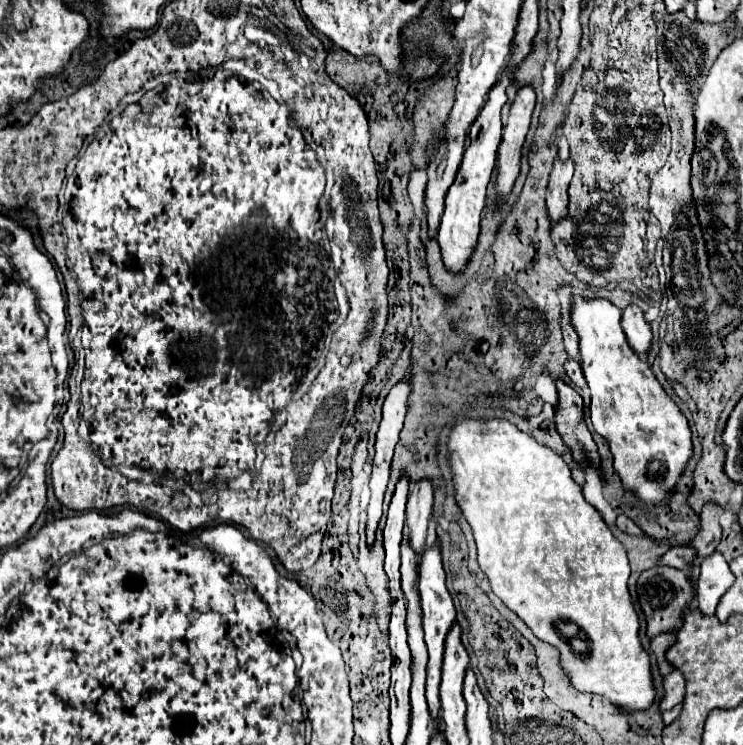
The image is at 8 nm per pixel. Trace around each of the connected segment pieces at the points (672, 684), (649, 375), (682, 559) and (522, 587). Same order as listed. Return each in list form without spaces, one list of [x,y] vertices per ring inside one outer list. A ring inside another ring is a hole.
[[[675,669],[673,673],[669,673],[667,677],[663,677],[663,699],[661,699],[661,713],[675,707],[677,703],[683,701],[685,697],[685,681],[683,681],[683,675]]]
[[[573,295],[571,297],[571,327],[575,329],[579,337],[579,355],[581,355],[579,361],[581,361],[587,385],[591,389],[591,405],[589,405],[591,421],[593,421],[595,431],[609,441],[615,471],[621,475],[623,485],[631,489],[643,503],[667,501],[669,491],[675,487],[677,479],[681,477],[691,457],[691,429],[687,425],[687,419],[679,411],[679,407],[669,399],[669,395],[663,391],[663,387],[655,379],[653,371],[649,369],[649,363],[643,361],[647,359],[647,351],[651,345],[651,327],[645,321],[643,311],[639,309],[639,305],[631,303],[623,309],[623,315],[621,315],[621,309],[615,307],[607,297]]]
[[[671,547],[665,555],[661,555],[661,563],[681,569],[683,573],[689,573],[691,569],[691,557],[695,557],[695,553],[691,553],[691,547]]]
[[[469,417],[461,419],[459,423],[455,423],[451,427],[447,449],[449,449],[449,465],[451,465],[451,473],[453,473],[453,485],[455,485],[455,501],[457,501],[459,509],[463,511],[467,523],[473,529],[473,537],[475,537],[475,543],[477,543],[477,561],[479,561],[481,571],[487,575],[493,593],[527,623],[527,627],[533,631],[533,635],[537,639],[543,639],[543,641],[555,645],[561,651],[563,669],[567,669],[567,675],[571,677],[571,683],[575,685],[575,689],[583,689],[583,691],[607,697],[613,703],[617,703],[621,709],[627,709],[627,711],[647,709],[651,705],[653,697],[655,697],[655,689],[653,689],[653,679],[651,679],[649,655],[641,647],[639,635],[637,635],[639,617],[637,617],[637,613],[631,605],[631,595],[629,595],[629,589],[627,589],[627,579],[629,579],[627,551],[613,537],[613,533],[605,525],[601,513],[585,501],[583,491],[571,479],[571,469],[567,467],[563,457],[557,451],[553,451],[551,447],[545,447],[545,445],[537,443],[535,437],[531,437],[529,433],[523,433],[521,429],[517,429],[513,423],[509,423],[505,419],[485,419],[485,421],[483,419],[469,419]],[[559,621],[573,621],[579,627],[579,635],[573,641],[567,641],[565,637],[561,637],[555,629],[555,625]]]

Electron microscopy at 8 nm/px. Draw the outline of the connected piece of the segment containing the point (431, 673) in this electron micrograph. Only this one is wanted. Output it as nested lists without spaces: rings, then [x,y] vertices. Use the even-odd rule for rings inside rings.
[[[439,543],[433,547],[427,547],[427,553],[423,553],[423,565],[419,565],[419,597],[421,597],[421,611],[423,611],[423,629],[425,629],[425,643],[429,649],[429,663],[427,663],[427,701],[429,711],[435,723],[441,721],[439,711],[439,683],[441,683],[441,663],[443,663],[443,651],[445,651],[445,637],[451,631],[455,623],[455,607],[453,599],[445,587],[445,571],[441,567],[441,555],[439,555]]]

